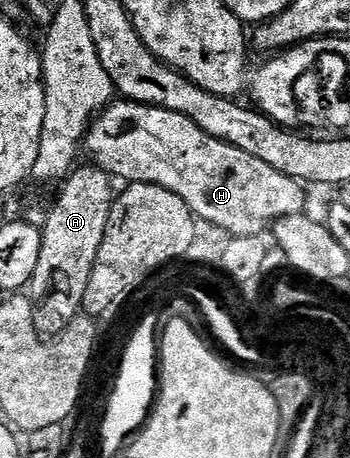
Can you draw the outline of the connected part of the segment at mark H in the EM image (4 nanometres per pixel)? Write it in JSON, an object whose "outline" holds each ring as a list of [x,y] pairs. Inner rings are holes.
{"outline":[[[114,100],[97,115],[83,146],[93,157],[90,159],[114,179],[167,188],[202,223],[210,222],[234,238],[260,238],[280,218],[306,209],[302,183],[275,172],[271,164],[263,164],[243,148],[207,136],[195,120],[179,112],[167,112],[167,108]]]}

